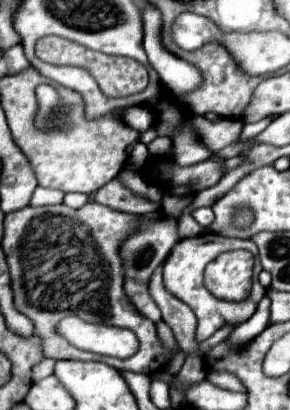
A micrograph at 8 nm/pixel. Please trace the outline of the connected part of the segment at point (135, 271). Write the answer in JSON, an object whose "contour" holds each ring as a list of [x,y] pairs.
{"contour":[[[165,217],[165,219],[159,219],[159,221],[145,219],[145,223],[137,223],[133,233],[121,243],[121,249],[119,249],[119,255],[121,255],[121,261],[123,261],[123,273],[125,273],[125,293],[127,293],[129,301],[133,303],[133,307],[153,323],[161,321],[161,313],[159,313],[157,305],[153,305],[153,299],[149,297],[147,283],[149,283],[149,277],[151,277],[153,269],[169,255],[171,247],[179,240],[177,223],[175,223],[173,217]]]}

